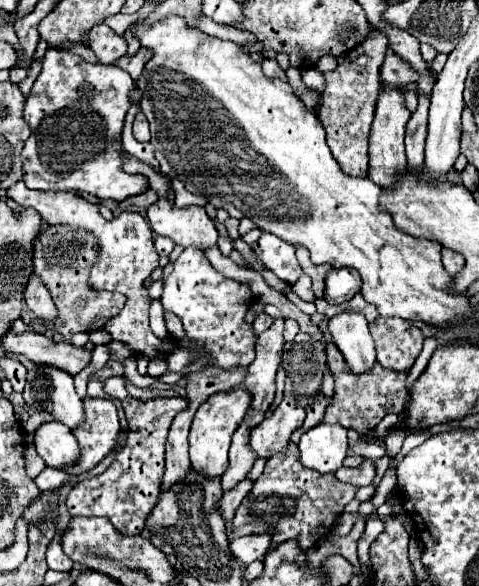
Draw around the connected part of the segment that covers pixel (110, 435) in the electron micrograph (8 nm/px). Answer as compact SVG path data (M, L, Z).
M86 394L84 412L86 422L72 430L80 444L80 460L72 468L66 468L72 476L92 470L116 446L120 432L116 406L110 400L92 398Z

